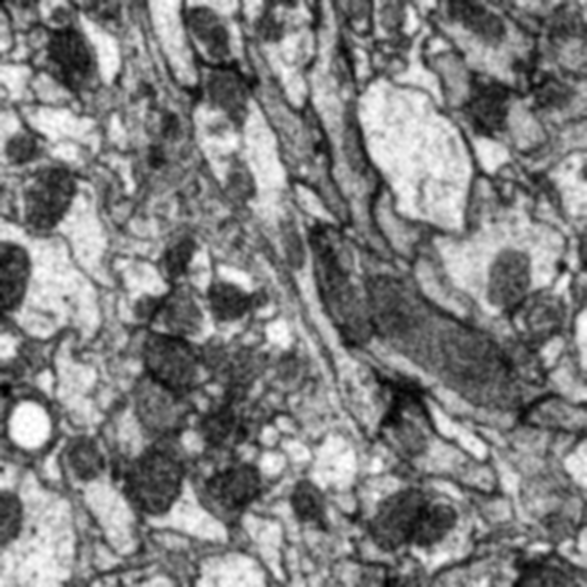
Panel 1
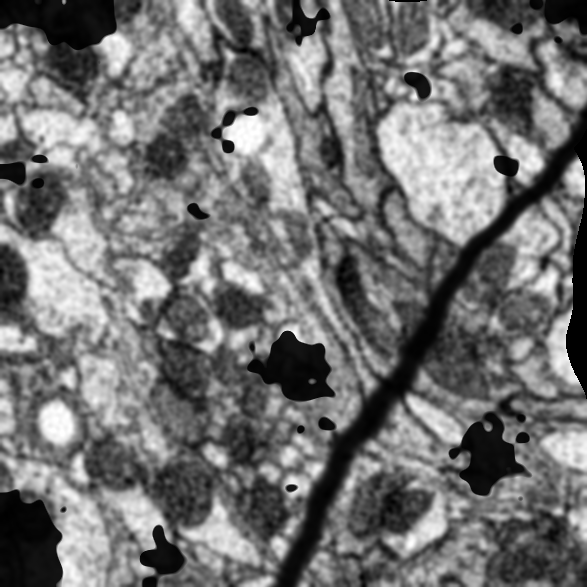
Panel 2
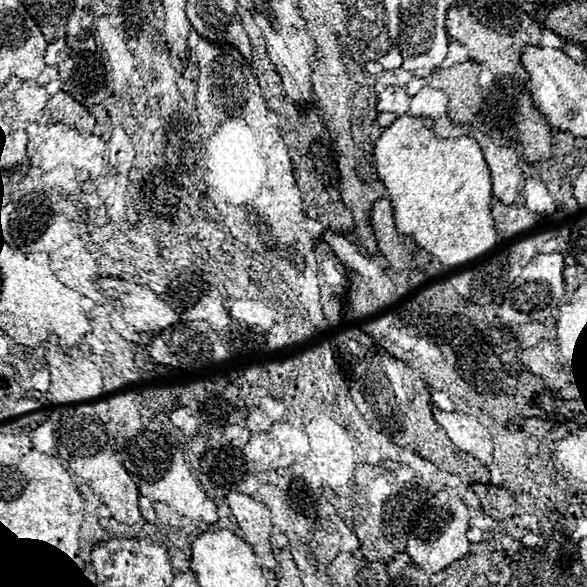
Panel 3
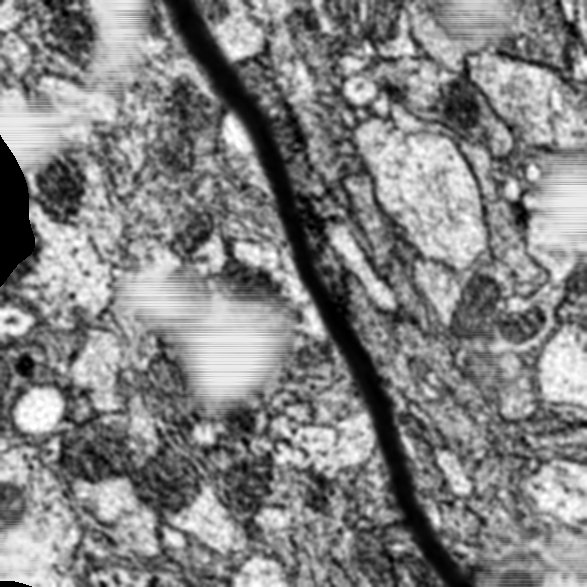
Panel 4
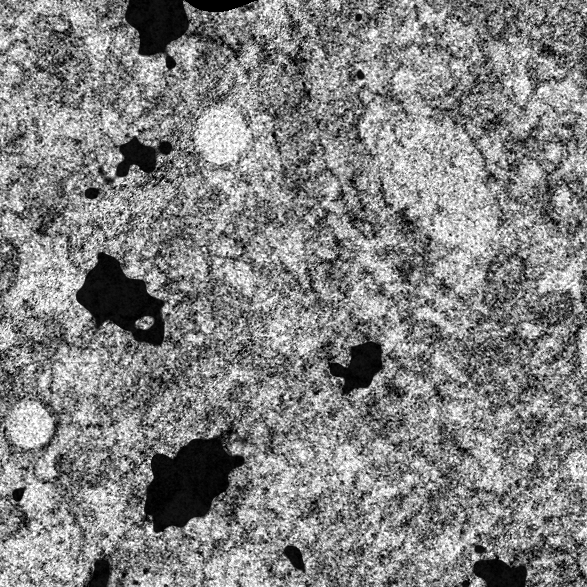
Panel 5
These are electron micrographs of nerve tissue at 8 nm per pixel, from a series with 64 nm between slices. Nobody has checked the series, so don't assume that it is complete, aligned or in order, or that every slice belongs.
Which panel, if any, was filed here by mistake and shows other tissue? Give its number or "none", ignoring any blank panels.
none

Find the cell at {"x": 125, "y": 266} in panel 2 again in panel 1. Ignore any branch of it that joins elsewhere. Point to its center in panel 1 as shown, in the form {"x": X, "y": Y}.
{"x": 143, "y": 288}

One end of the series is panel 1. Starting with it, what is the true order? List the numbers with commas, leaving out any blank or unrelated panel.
1, 2, 3, 5, 4

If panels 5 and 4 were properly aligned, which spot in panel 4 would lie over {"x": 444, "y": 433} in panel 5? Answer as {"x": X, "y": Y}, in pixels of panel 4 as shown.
{"x": 409, "y": 442}

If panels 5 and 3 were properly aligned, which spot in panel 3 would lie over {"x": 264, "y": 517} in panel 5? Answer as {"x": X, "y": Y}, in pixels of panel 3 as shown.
{"x": 254, "y": 504}

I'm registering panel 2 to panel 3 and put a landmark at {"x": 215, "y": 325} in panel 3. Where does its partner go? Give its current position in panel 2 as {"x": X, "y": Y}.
{"x": 203, "y": 288}

